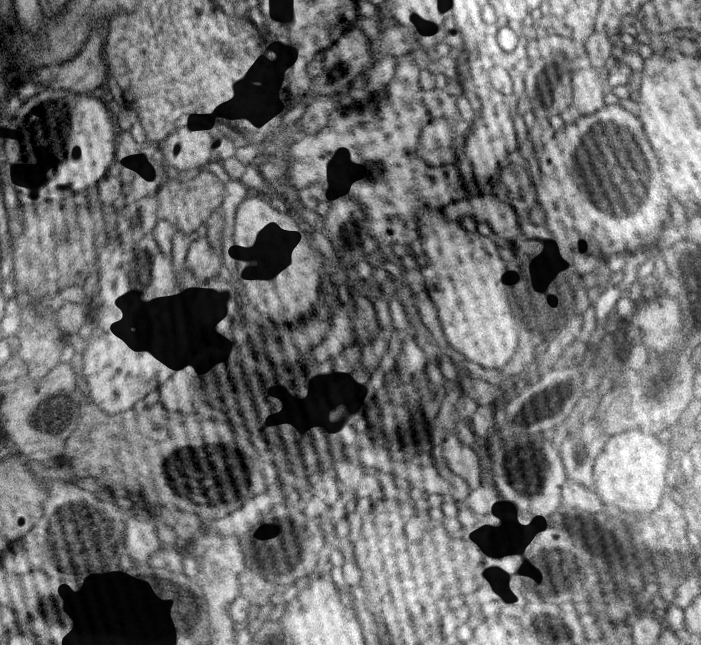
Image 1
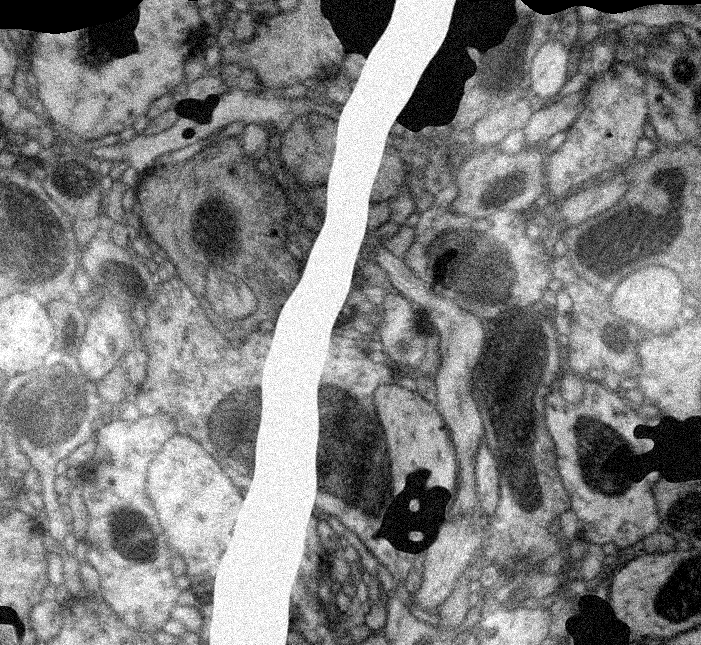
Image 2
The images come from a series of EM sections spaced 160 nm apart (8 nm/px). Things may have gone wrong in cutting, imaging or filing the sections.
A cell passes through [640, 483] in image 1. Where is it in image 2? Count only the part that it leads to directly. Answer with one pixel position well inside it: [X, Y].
[19, 334]

